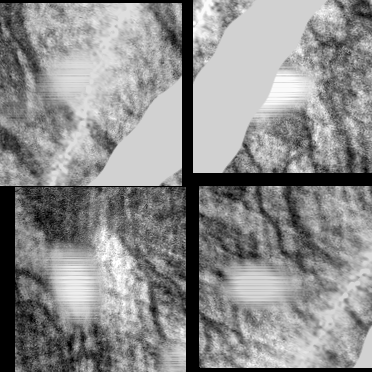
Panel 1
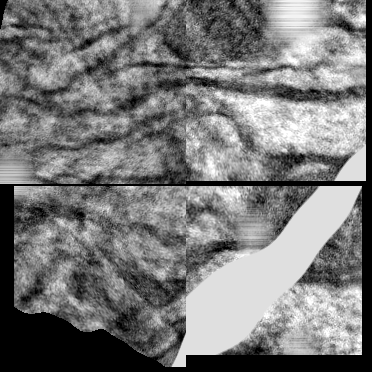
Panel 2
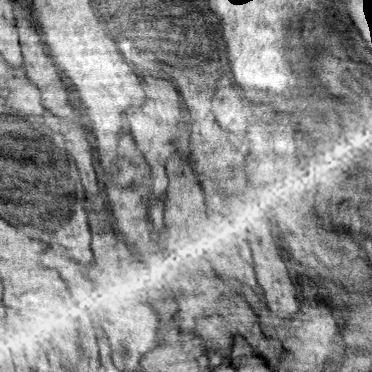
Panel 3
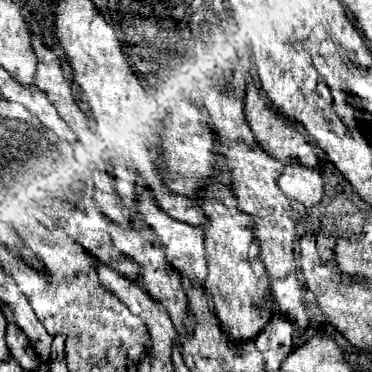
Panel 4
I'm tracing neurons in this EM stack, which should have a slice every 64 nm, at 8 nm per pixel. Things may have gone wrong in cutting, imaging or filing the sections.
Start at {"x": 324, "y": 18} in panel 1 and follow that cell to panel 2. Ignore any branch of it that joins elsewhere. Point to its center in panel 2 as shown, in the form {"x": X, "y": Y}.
{"x": 150, "y": 256}

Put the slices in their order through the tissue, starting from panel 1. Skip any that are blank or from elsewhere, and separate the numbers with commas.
1, 4, 2, 3

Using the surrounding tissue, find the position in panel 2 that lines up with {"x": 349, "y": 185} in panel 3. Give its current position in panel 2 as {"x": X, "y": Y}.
{"x": 126, "y": 311}

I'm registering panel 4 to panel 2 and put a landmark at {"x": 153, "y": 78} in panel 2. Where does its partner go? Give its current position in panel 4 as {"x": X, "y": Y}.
{"x": 117, "y": 212}

